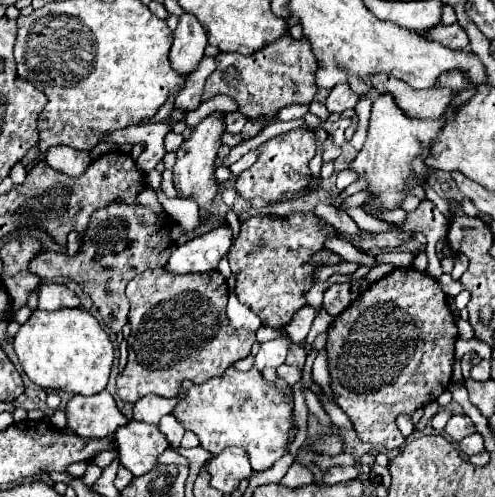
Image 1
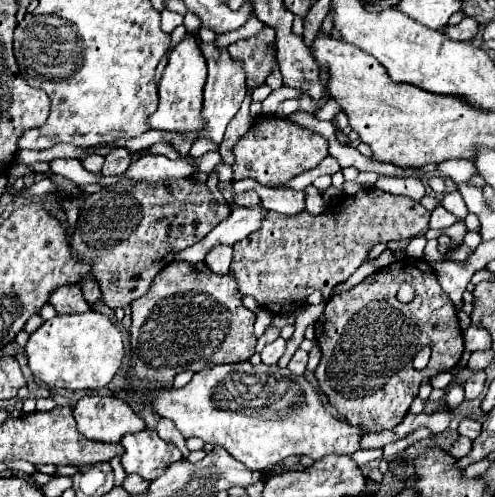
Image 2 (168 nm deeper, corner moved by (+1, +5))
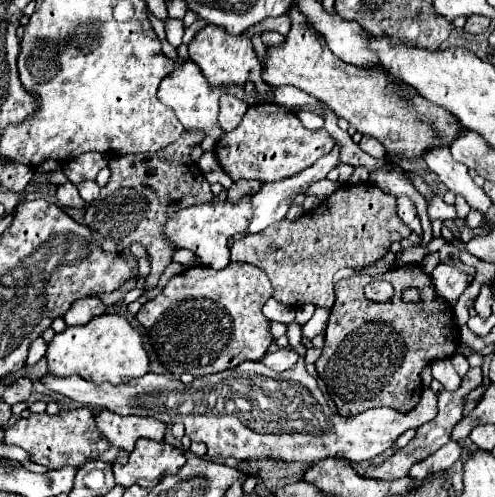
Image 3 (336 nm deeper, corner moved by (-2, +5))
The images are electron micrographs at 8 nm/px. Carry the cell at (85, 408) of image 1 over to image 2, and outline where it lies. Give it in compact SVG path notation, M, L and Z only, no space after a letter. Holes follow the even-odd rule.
M86 395L74 407L78 431L92 441L118 443L124 433L144 429L144 421L122 399Z

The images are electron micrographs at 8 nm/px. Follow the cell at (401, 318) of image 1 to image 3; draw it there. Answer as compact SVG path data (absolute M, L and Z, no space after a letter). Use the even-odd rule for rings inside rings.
M419 265L399 267L395 271L387 271L383 275L377 275L377 279L385 279L385 281L393 283L395 297L391 301L369 303L369 299L365 299L363 287L369 283L369 275L353 275L349 279L341 279L335 285L337 299L335 299L335 305L331 309L331 317L327 323L323 355L315 361L317 375L325 381L327 393L335 401L339 415L345 415L345 417L359 415L371 407L383 407L383 405L397 409L401 413L411 411L417 405L419 395L423 391L421 377L419 377L421 369L425 365L429 365L433 359L453 357L457 343L459 343L459 331L453 323L451 311L445 307L445 303L441 299L437 299L431 277ZM409 287L415 287L419 291L421 303L403 301L401 295Z

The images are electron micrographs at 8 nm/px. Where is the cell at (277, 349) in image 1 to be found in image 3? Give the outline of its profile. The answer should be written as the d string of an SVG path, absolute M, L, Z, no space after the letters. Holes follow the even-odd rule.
M279 349L279 351L273 351L273 353L267 353L261 363L267 365L269 369L277 371L277 373L283 373L287 369L293 369L299 361L299 355L293 353L291 349Z

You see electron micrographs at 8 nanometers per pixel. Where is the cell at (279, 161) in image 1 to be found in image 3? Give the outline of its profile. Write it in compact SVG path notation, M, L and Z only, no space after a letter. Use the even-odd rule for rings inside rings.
M257 103L247 107L241 125L225 133L225 137L217 141L213 151L217 155L221 169L227 175L231 175L233 181L257 179L257 181L271 183L307 169L319 157L329 153L333 145L335 141L333 137L329 137L325 129L319 131L305 129L291 109L285 109L275 103Z

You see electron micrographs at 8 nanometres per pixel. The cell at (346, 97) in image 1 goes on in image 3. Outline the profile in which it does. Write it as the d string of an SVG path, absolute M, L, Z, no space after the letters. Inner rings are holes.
M301 111L301 113L297 113L297 117L301 119L301 123L307 127L307 129L321 129L323 127L323 117L321 115L317 115L317 113L313 113L313 111Z

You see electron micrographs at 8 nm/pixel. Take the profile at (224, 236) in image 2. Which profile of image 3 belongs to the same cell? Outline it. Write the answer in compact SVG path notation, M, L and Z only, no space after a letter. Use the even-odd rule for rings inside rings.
M339 145L331 149L325 157L321 157L317 163L313 163L309 169L297 173L295 177L285 177L285 181L273 181L265 183L259 193L253 195L253 219L249 225L249 233L259 233L265 227L281 221L291 207L291 201L309 189L309 185L317 183L319 179L325 179L327 173L341 163Z

